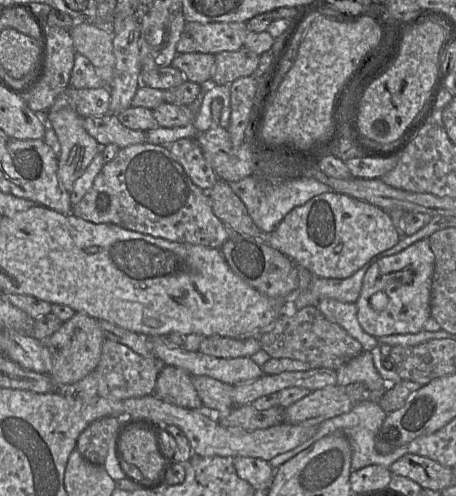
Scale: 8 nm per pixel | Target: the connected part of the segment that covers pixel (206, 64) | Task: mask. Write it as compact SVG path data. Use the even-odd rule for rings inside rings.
M180 53L172 62L172 66L182 72L186 80L203 84L213 81L214 54Z

